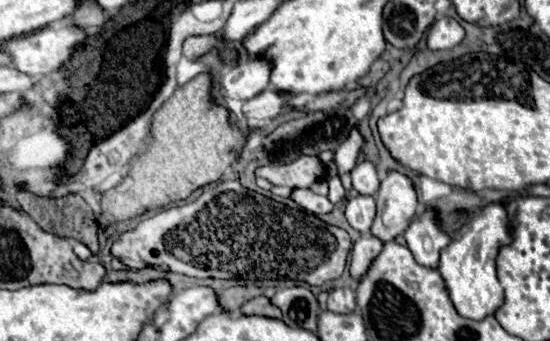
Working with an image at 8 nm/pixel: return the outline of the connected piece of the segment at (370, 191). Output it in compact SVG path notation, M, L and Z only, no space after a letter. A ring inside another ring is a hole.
M362 161L352 169L352 187L360 195L376 195L380 181L378 181L378 173L370 161Z

